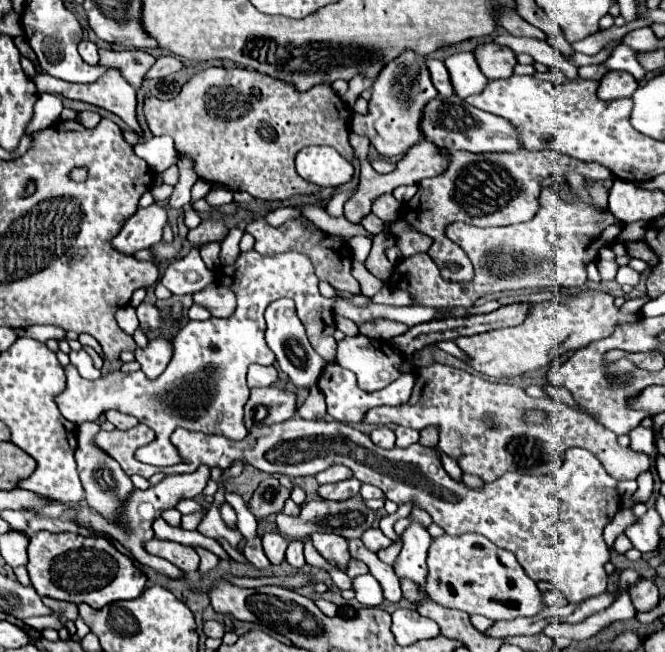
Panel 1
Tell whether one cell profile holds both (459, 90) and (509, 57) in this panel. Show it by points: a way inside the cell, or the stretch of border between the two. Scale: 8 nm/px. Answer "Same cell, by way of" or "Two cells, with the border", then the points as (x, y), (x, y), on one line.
Two cells, with the border (473, 52), (479, 70), (481, 70), (481, 72), (490, 81)

